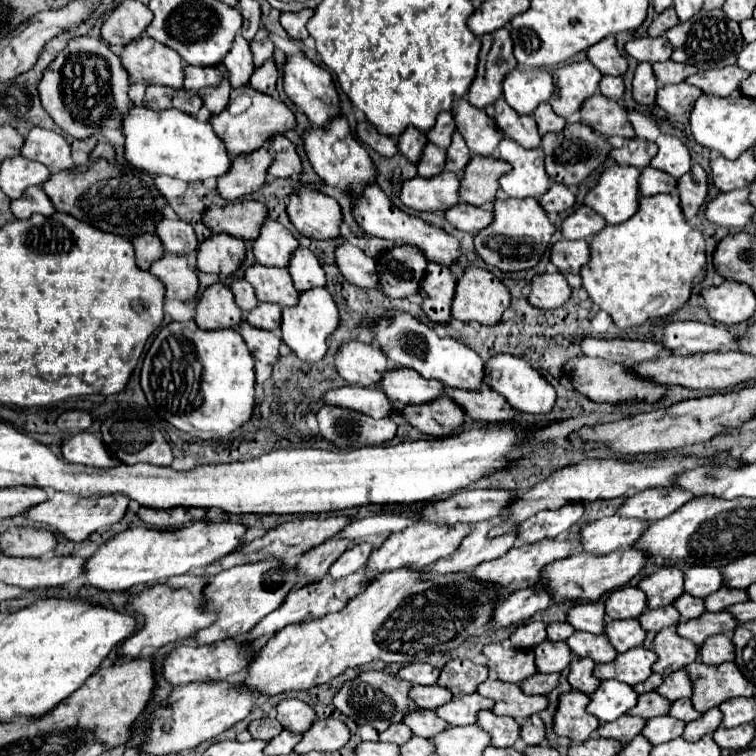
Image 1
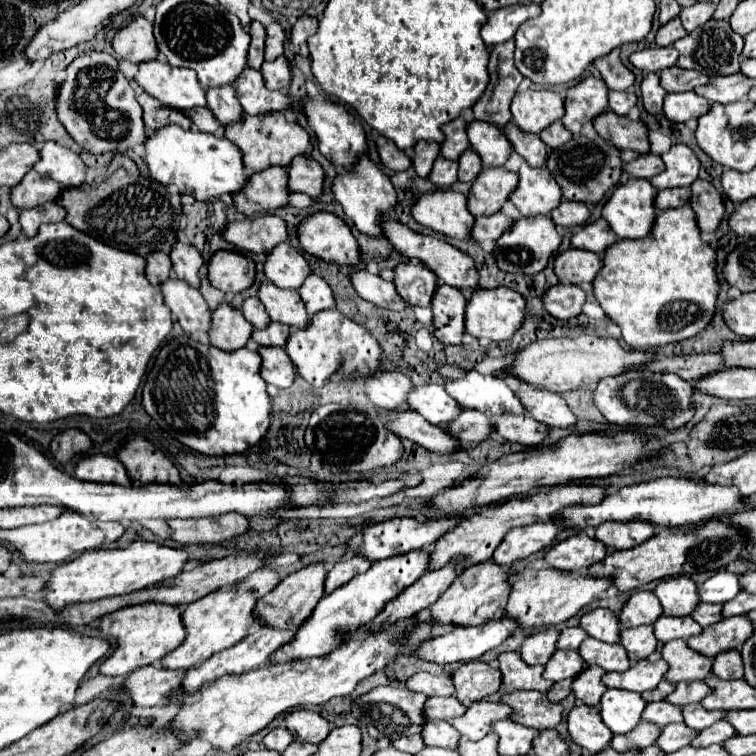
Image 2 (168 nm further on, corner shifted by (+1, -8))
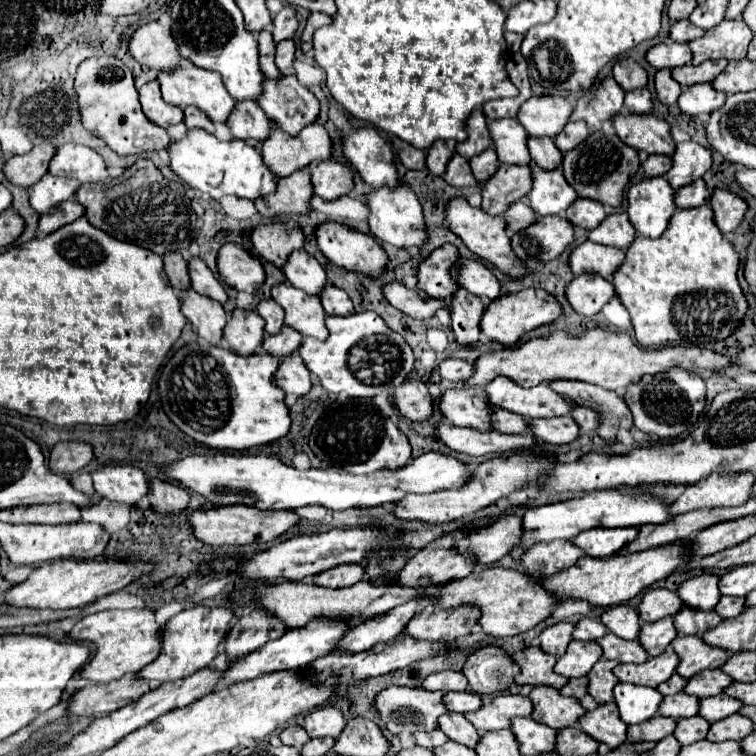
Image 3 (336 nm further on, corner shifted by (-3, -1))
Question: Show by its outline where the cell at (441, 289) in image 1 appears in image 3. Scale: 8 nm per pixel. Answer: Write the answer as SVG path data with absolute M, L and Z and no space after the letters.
M460 288L454 294L454 304L450 306L452 332L460 346L472 346L480 340L480 318L484 316L486 304Z

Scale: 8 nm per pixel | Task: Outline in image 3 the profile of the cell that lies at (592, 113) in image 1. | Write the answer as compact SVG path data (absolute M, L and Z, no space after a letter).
M620 112L620 116L614 116L612 124L624 144L632 146L634 150L644 150L646 154L674 154L676 144L672 140L670 124L666 120L660 120L652 114L638 116Z

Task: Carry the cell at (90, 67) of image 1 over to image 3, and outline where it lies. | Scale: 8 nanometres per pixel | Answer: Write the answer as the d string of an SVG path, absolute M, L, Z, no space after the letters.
M88 58L78 68L74 88L78 94L84 128L110 144L116 154L130 156L148 150L166 150L172 144L172 138L164 128L158 128L156 124L150 124L150 120L146 120L138 102L138 90L134 88L132 72L122 64L120 58Z

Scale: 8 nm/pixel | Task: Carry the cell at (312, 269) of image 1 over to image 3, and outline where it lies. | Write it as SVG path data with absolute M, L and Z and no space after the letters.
M328 286L322 292L320 300L322 300L322 306L324 306L328 316L350 316L350 314L354 314L354 306L352 306L352 302L344 290Z

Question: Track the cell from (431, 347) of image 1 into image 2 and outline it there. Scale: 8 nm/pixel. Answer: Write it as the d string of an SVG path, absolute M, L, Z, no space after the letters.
M474 369L464 371L464 377L460 379L446 379L444 389L462 409L476 409L492 415L520 415L524 411L520 401L512 395L512 389L502 379L482 375Z

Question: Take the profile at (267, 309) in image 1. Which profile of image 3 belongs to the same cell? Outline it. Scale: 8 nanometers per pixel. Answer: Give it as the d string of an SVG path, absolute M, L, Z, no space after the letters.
M284 326L284 328L280 330L280 334L276 334L276 336L266 336L262 348L264 348L268 354L276 356L276 358L286 358L286 356L294 354L294 352L300 348L300 344L302 344L302 334L298 334L296 330Z

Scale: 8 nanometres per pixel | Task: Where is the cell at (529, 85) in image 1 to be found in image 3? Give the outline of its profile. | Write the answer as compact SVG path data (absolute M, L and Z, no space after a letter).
M532 96L522 104L518 122L530 136L554 138L570 120L572 110L572 104L562 96Z

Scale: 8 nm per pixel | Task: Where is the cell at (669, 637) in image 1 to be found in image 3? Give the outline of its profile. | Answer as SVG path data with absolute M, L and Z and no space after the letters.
M678 634L672 642L672 648L680 656L680 664L676 672L684 678L692 678L702 670L722 668L722 664L726 664L726 660L730 658L726 650L708 646L700 636Z

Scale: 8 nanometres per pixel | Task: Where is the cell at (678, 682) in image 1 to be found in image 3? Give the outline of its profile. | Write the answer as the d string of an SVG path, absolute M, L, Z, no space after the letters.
M706 670L696 674L694 678L688 680L688 686L684 688L686 694L694 694L698 698L708 698L708 696L718 696L724 692L734 682L732 676L726 676L722 670Z

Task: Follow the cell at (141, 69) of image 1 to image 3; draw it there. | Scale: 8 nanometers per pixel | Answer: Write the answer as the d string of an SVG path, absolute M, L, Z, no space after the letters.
M182 62L174 72L158 72L158 82L162 86L162 98L168 102L168 104L174 104L174 106L180 106L180 108L186 108L188 104L200 108L202 112L206 112L206 116L210 116L210 120L216 124L226 124L230 112L234 110L236 106L236 100L226 92L224 84L222 84L222 78L218 76L218 72L212 72L212 70L202 70L202 68L196 68L194 64L190 62Z

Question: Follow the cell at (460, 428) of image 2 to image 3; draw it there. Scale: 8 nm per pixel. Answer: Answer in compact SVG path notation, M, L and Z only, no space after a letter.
M496 408L492 414L492 426L498 432L504 434L526 434L530 432L530 426L524 416L514 416L514 412L506 412L502 408Z

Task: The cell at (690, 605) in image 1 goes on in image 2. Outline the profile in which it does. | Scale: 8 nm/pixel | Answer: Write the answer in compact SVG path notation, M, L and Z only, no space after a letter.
M700 603L694 611L692 611L692 619L700 625L700 627L708 627L712 623L718 623L722 619L720 615L722 605L710 605L710 603Z

